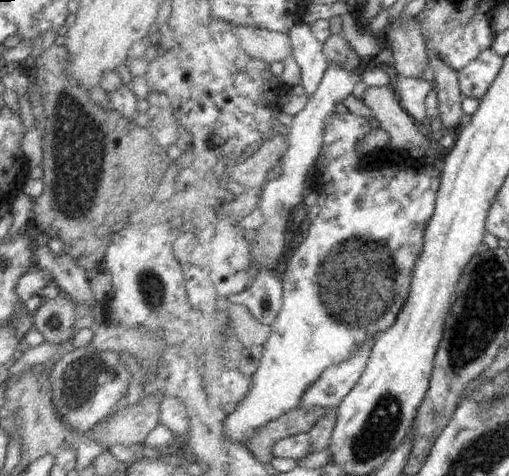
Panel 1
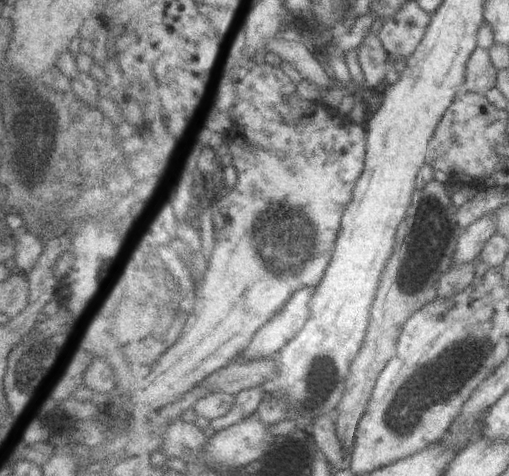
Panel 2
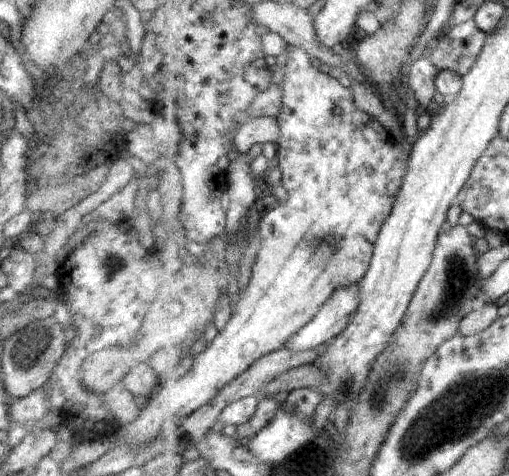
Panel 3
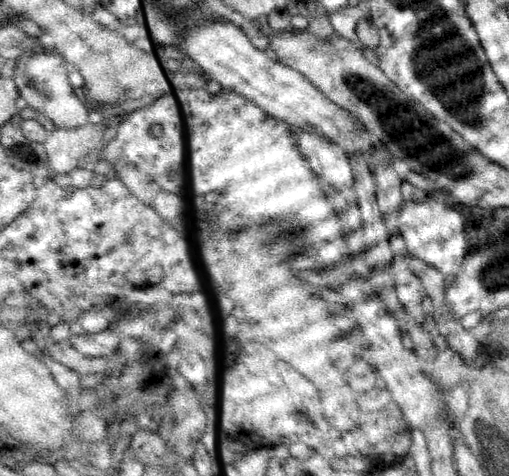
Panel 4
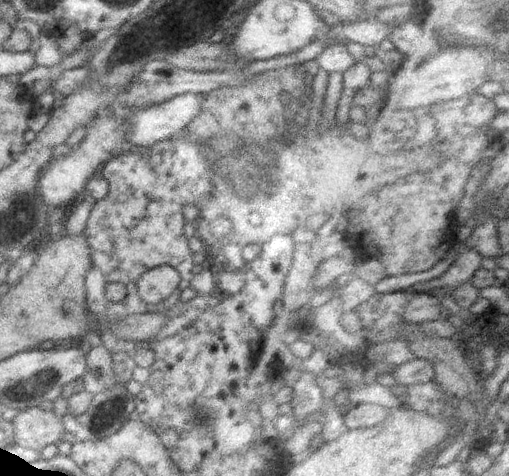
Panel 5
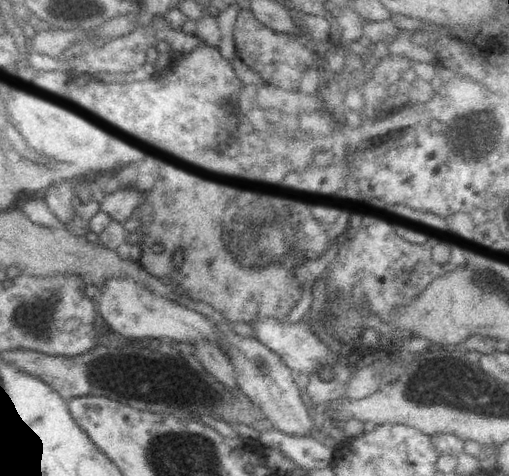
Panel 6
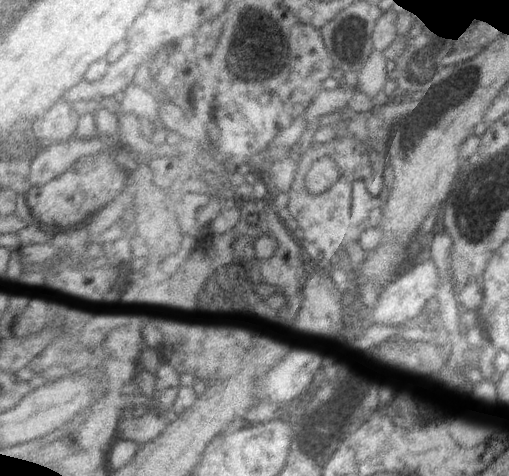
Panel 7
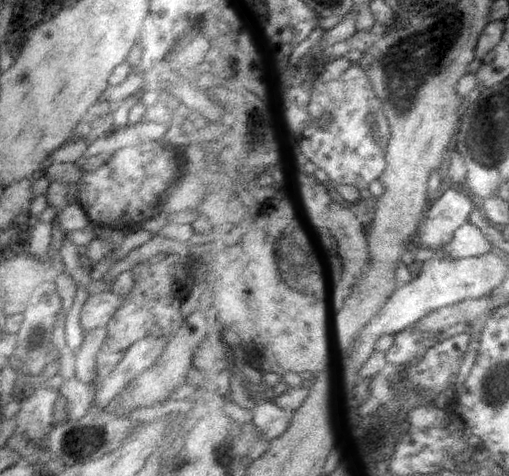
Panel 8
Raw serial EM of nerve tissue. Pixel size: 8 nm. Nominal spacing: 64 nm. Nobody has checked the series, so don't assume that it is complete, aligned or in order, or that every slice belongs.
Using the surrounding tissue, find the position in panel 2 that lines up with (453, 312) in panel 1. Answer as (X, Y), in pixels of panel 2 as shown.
(382, 272)

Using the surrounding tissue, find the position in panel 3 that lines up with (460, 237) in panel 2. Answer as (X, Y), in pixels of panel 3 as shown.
(482, 282)

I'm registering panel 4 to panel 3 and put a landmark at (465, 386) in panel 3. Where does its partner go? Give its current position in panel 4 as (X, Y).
(433, 64)

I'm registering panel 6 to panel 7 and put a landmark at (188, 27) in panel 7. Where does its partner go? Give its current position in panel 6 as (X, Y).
(458, 68)

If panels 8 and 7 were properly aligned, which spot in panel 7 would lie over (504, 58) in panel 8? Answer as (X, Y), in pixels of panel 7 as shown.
(508, 130)

